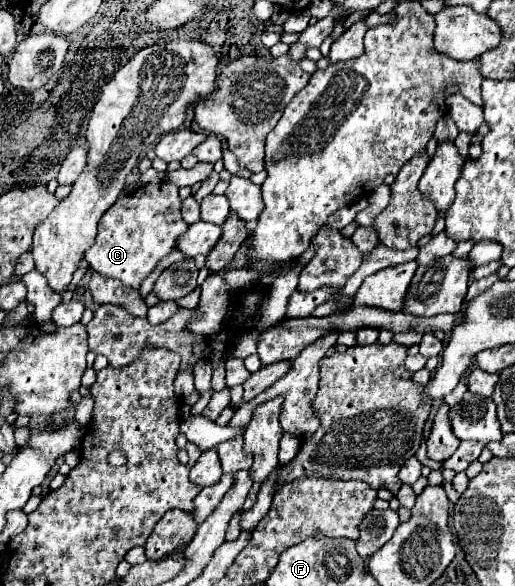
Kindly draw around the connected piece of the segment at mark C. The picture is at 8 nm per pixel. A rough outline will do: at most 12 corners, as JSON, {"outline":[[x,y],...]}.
{"outline":[[146,184],[102,216],[84,254],[138,290],[188,230],[178,188]]}

